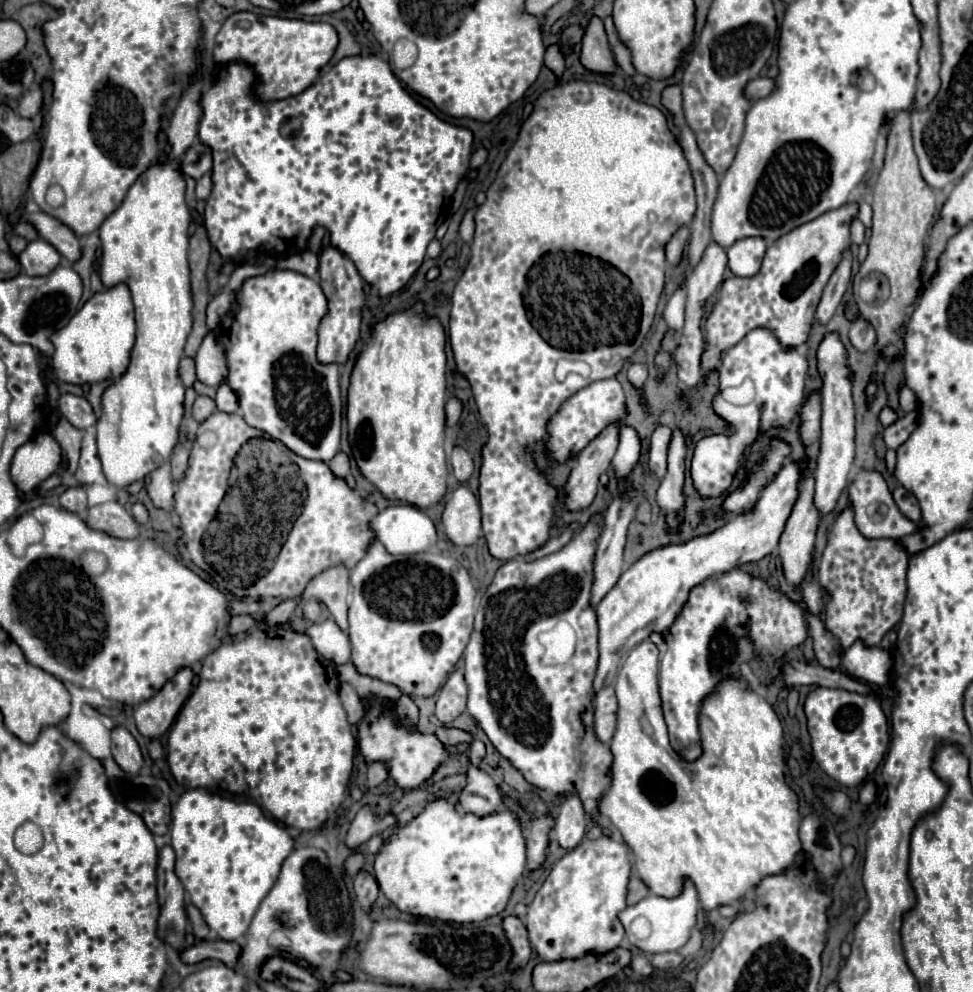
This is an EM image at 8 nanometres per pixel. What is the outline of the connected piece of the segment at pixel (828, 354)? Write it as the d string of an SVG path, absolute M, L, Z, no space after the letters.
M826 333L818 347L818 371L822 375L824 387L822 387L822 435L814 469L814 505L820 515L828 515L834 511L840 493L848 485L848 475L854 461L854 421L856 421L846 351L836 333Z

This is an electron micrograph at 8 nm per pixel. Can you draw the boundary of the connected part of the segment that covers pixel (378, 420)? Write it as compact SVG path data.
M418 301L406 311L388 315L386 319L372 325L372 341L368 341L358 355L348 389L346 419L348 439L352 455L362 475L372 481L384 497L392 501L404 501L414 507L426 509L442 501L446 493L446 335L444 327L436 317L424 315L424 303Z

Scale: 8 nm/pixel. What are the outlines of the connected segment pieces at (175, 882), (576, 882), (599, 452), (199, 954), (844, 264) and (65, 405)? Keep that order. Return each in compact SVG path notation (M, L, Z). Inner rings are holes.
M164 845L158 853L158 901L160 905L160 919L158 931L160 937L170 943L174 949L182 949L184 935L186 935L186 909L184 909L184 887L174 873L176 855L170 845Z
M602 835L596 841L584 839L576 849L566 853L550 871L544 885L534 895L534 901L528 905L526 913L526 929L528 941L536 949L540 961L560 961L560 959L576 959L590 953L608 953L616 949L624 939L624 927L618 921L618 913L626 907L626 887L628 877L632 873L632 863L628 857L630 849L626 843L616 837Z
M610 425L606 427L576 459L576 465L572 467L568 481L564 485L566 497L564 507L568 511L582 511L590 507L590 503L596 497L598 489L598 477L610 467L610 461L618 447L618 427Z
M198 941L188 949L180 951L180 959L184 963L198 963L204 959L216 959L222 961L226 967L236 967L240 957L240 945L236 941Z
M848 247L848 249L844 251L838 267L834 269L834 273L832 273L832 277L830 277L824 293L822 293L820 305L818 305L818 309L816 309L816 319L818 319L818 323L826 325L826 323L832 319L832 315L834 315L834 311L836 311L838 303L842 301L842 295L844 295L844 291L846 291L846 287L848 287L850 275L852 275L852 251L850 251L850 247Z
M70 393L60 395L58 409L78 429L88 429L96 423L96 415L92 411L92 405L84 397L76 397L76 395L70 395Z

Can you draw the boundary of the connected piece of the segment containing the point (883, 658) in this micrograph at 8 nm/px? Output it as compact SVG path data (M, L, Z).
M856 641L842 655L842 667L854 679L862 679L870 685L886 685L892 671L892 657L880 647L866 647Z

